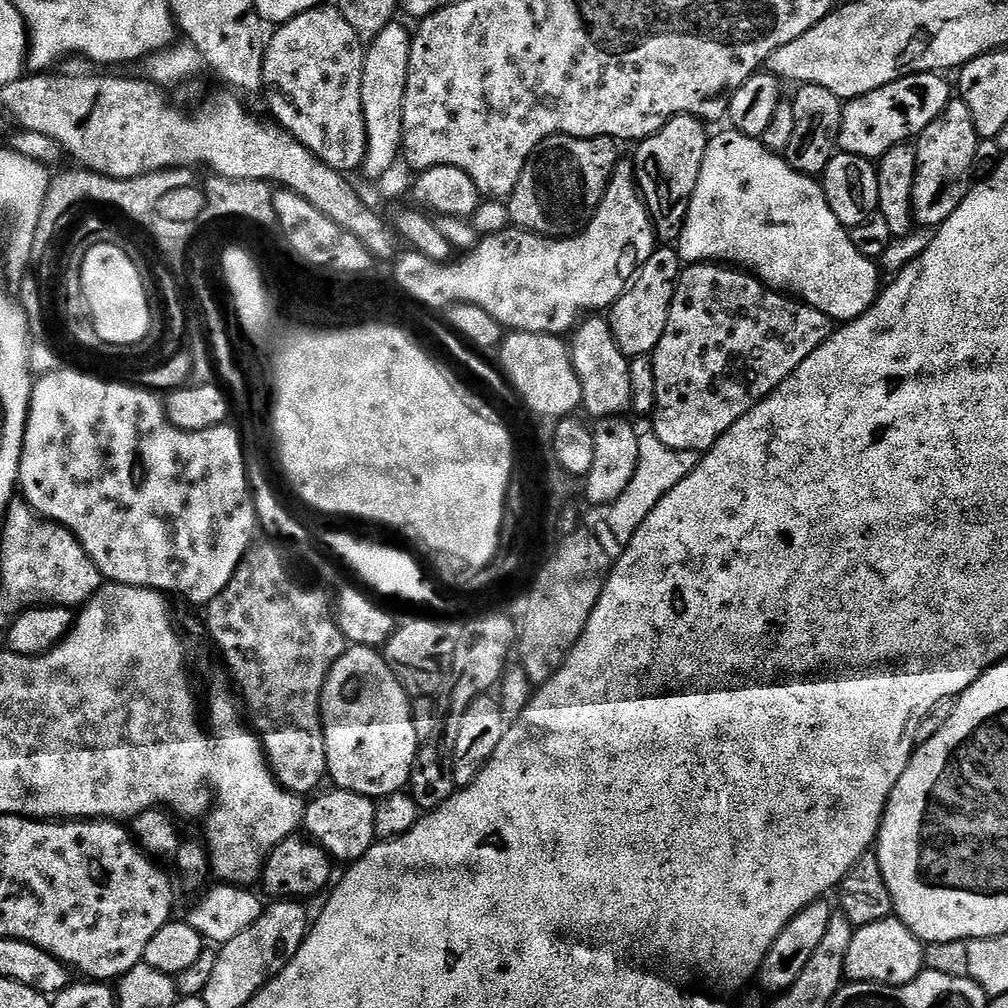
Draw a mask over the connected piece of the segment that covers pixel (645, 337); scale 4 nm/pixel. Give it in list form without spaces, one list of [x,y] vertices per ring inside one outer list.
[[[658,246],[632,277],[628,289],[613,302],[606,319],[614,334],[614,342],[618,342],[624,356],[651,356],[658,342],[662,342],[662,334],[666,332],[666,318],[670,318],[670,302],[674,298],[681,271],[679,251],[672,246]]]

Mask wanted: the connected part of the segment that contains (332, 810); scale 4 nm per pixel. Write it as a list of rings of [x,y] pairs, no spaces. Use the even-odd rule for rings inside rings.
[[[333,787],[331,791],[321,791],[319,795],[312,798],[317,800],[307,801],[304,809],[303,831],[320,847],[325,848],[333,861],[355,862],[364,857],[373,844],[377,843],[375,832],[377,801],[371,796],[354,794],[345,788]]]

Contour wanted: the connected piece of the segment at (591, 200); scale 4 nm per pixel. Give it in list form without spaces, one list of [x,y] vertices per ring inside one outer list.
[[[558,135],[543,140],[532,151],[518,186],[507,197],[511,223],[517,229],[549,238],[567,238],[579,233],[604,199],[604,191],[616,169],[617,141],[609,136],[574,138]]]

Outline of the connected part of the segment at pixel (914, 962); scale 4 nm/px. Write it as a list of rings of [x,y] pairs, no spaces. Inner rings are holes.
[[[889,918],[870,922],[853,931],[844,974],[852,982],[887,984],[889,988],[900,988],[925,971],[924,951],[925,945],[902,921]]]

